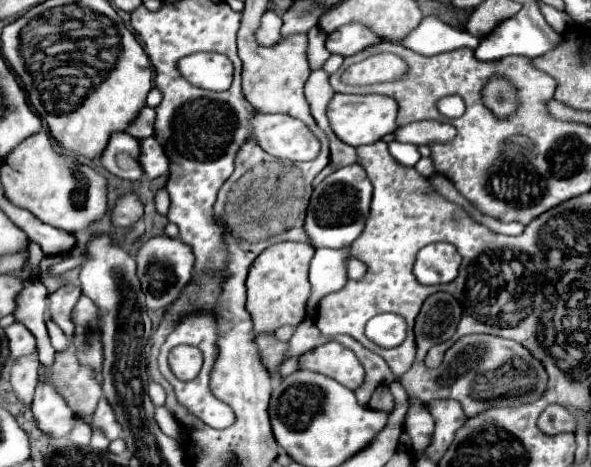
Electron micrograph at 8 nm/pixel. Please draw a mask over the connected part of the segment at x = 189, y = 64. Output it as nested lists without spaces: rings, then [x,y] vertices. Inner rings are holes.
[[[193,53],[183,57],[179,71],[191,85],[207,91],[225,91],[233,81],[233,63],[221,53]]]

